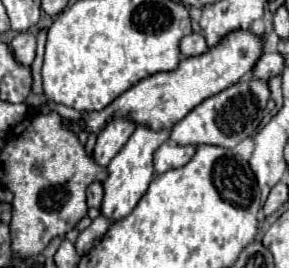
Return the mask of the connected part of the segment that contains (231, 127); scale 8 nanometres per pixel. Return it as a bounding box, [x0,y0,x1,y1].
[169,79,269,147]

